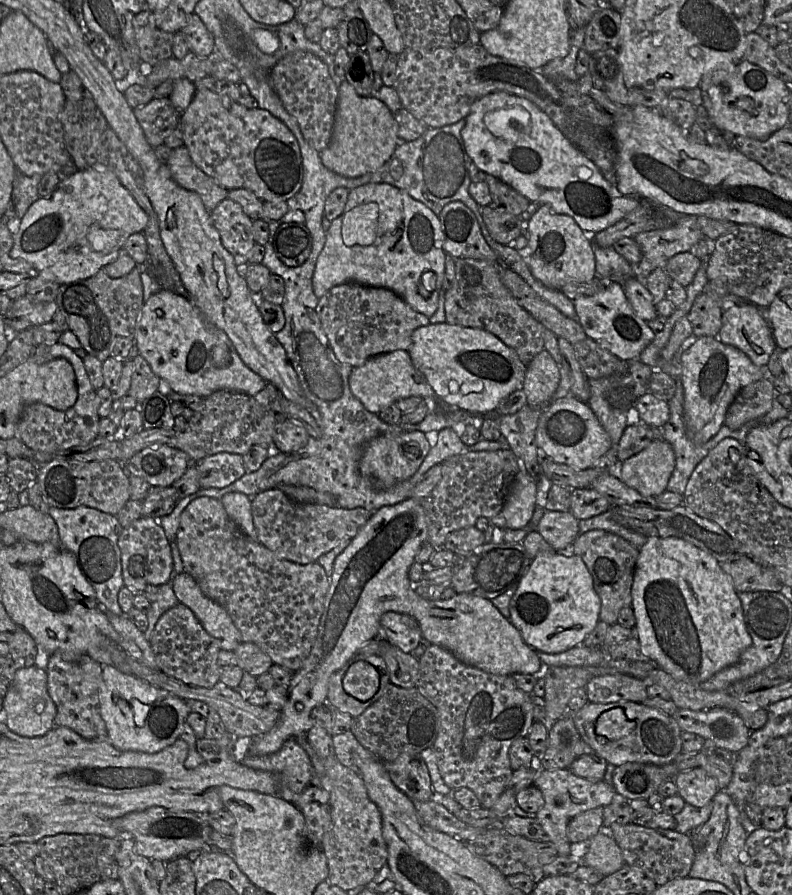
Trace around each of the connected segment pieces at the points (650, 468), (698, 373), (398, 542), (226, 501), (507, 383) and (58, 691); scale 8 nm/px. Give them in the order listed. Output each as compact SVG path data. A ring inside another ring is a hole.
M653 440L638 454L622 462L620 479L645 497L656 497L667 491L675 468L675 454L665 440Z
M702 336L699 338L695 338L695 341L693 343L691 343L690 346L686 350L683 351L682 356L681 356L681 365L682 365L681 381L682 381L683 392L684 392L684 412L683 412L683 414L684 414L685 425L686 425L686 429L688 431L689 436L697 444L703 444L703 443L707 442L708 440L710 440L712 437L714 437L718 433L719 429L724 424L726 412L727 412L731 402L733 401L733 399L735 398L737 393L743 387L745 387L753 382L756 382L760 379L763 379L763 378L770 379L770 381L772 378L772 377L769 377L768 368L758 367L758 366L754 365L754 363L749 359L749 357L744 352L742 352L741 350L739 350L738 348L736 348L734 346L722 343L718 339L718 337Z
M409 497L400 503L381 507L373 512L367 523L337 556L333 573L329 578L330 586L312 650L301 668L294 673L278 722L267 733L252 738L249 746L250 754L270 755L279 751L286 741L306 736L314 725L312 710L327 703L331 675L352 659L363 645L381 637L380 618L389 611L403 613L414 618L419 625L422 637L427 639L430 645L450 651L468 666L501 676L515 673L539 675L544 671L537 651L524 642L518 629L501 614L491 600L469 593L455 594L447 600L426 600L415 592L415 586L408 578L408 570L415 562L415 556L422 544L427 542L427 536L427 521L421 503L419 500Z
M231 492L225 494L220 501L240 530L253 541L258 541L251 512L252 498L243 493Z
M446 322L417 328L407 352L439 399L470 413L494 410L503 399L521 388L527 368L516 352L492 333Z
M55 653L47 656L45 670L48 693L57 709L55 726L68 727L87 740L107 736L106 724L100 713L102 664L92 660L87 654L77 661L67 661Z

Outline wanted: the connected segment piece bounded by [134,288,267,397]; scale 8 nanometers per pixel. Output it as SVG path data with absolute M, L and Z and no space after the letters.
M162 288L144 303L136 325L134 341L139 354L149 363L162 384L181 394L207 397L218 390L228 390L255 395L267 383L245 365L226 333L211 323L187 295L180 295L170 289Z

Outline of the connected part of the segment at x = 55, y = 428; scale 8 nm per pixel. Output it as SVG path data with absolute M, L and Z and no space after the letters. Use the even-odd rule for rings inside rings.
M59 342L48 345L41 344L35 347L32 358L37 363L46 363L53 359L64 358L72 365L78 390L75 404L67 410L56 410L41 403L27 405L20 416L17 425L17 438L26 446L35 451L59 452L77 446L85 446L98 437L99 420L98 414L99 398L90 382L81 359L73 349Z

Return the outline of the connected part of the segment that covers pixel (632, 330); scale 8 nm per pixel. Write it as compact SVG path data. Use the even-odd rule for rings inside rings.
M606 281L605 287L596 294L578 297L572 301L578 322L586 336L619 359L638 359L654 339L654 332L647 322L636 314L618 281Z

